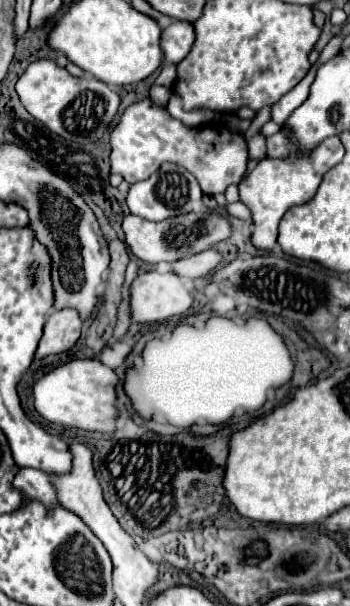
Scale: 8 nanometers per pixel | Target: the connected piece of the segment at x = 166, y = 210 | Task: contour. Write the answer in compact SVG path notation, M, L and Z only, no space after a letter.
M164 163L160 167L160 171L152 173L148 179L134 183L126 197L130 213L138 215L142 219L148 219L148 221L164 221L164 219L170 219L176 215L190 213L200 203L200 199L202 199L202 191L196 185L194 175L190 171L186 171L184 167L178 167L172 163Z

